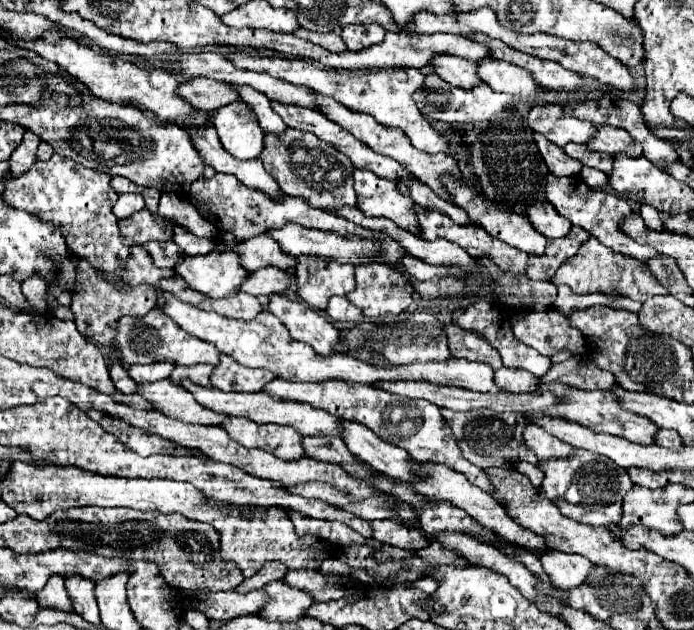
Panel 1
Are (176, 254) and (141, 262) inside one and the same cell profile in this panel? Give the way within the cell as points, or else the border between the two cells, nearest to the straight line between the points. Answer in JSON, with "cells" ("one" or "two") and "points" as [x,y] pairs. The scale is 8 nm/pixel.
{"cells":"two","points":[[144,245],[145,249],[147,250],[147,253],[149,253],[151,259],[154,261],[154,264],[156,266],[174,269]]}

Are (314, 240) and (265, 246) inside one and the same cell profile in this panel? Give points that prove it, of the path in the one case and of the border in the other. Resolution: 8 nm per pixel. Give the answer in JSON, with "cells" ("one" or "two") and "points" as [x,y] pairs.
{"cells":"two","points":[[266,233],[269,237],[272,237],[279,244],[279,247],[283,250],[283,253],[286,253],[287,255],[292,255],[293,257],[297,258]]}

